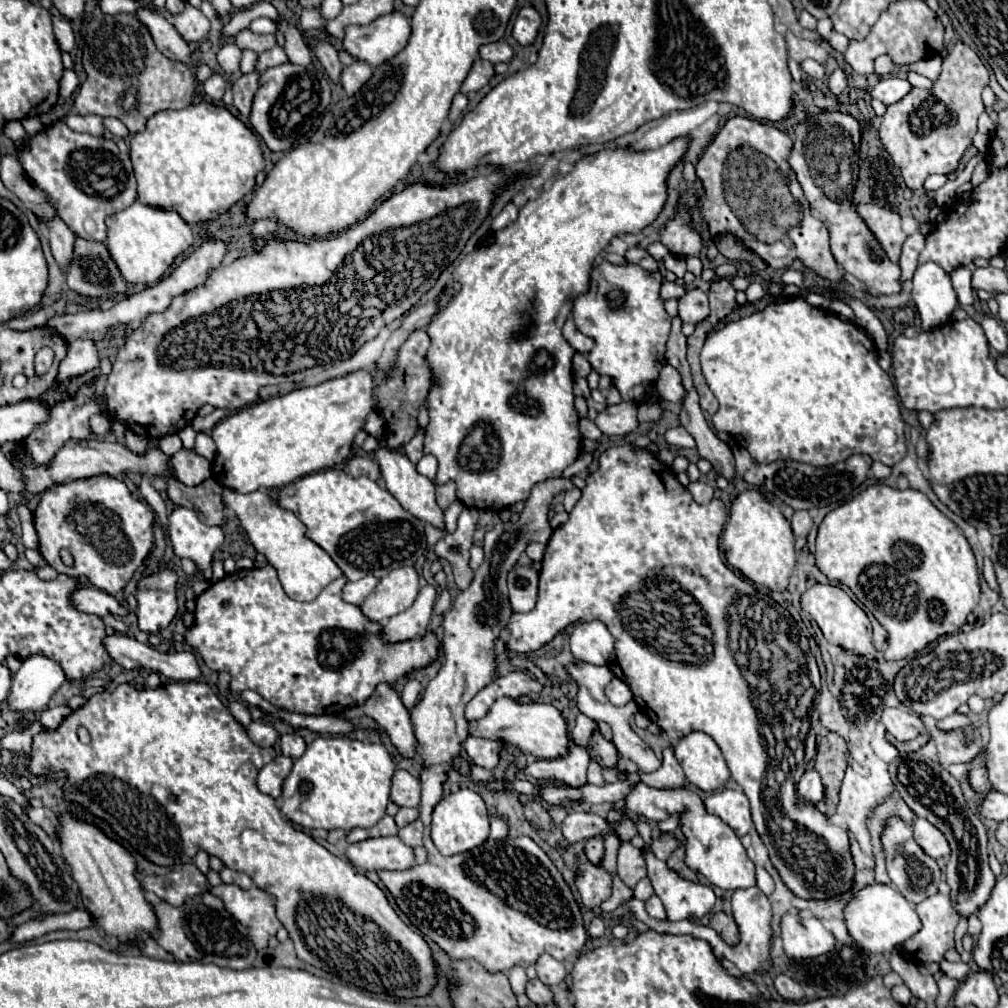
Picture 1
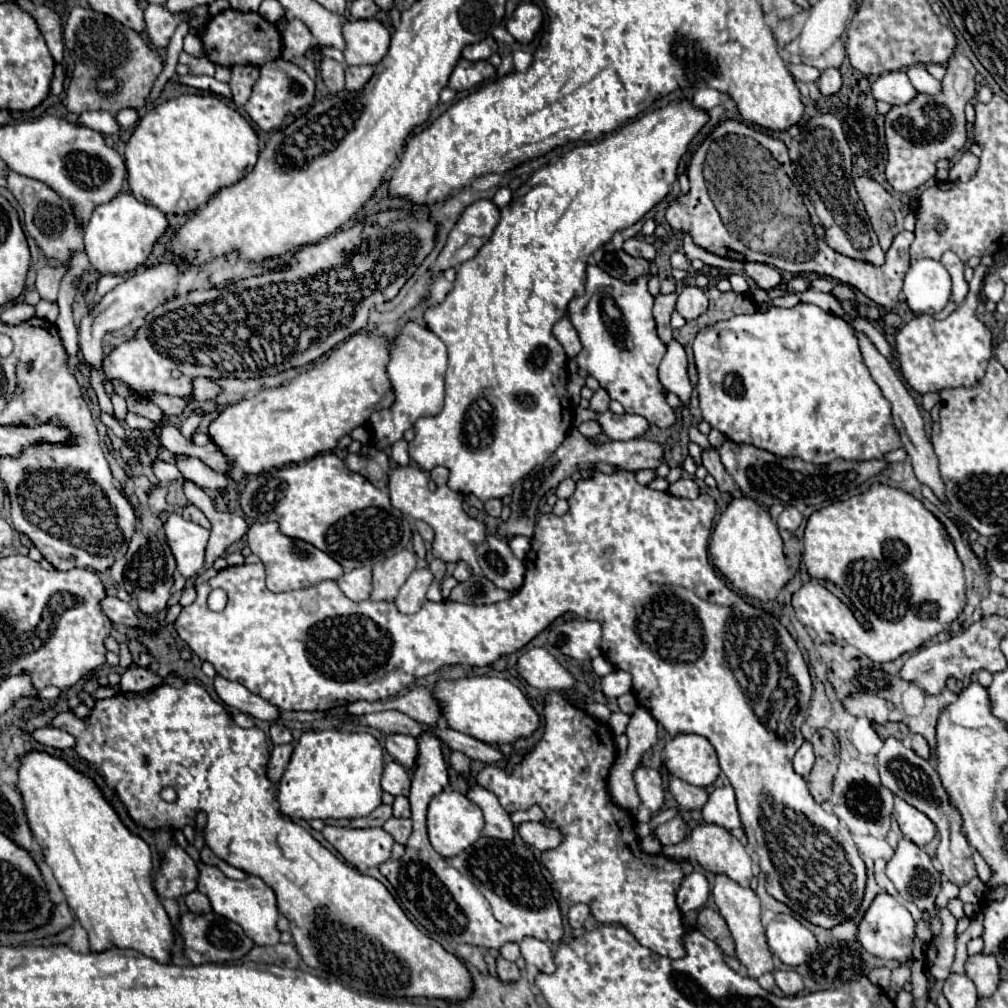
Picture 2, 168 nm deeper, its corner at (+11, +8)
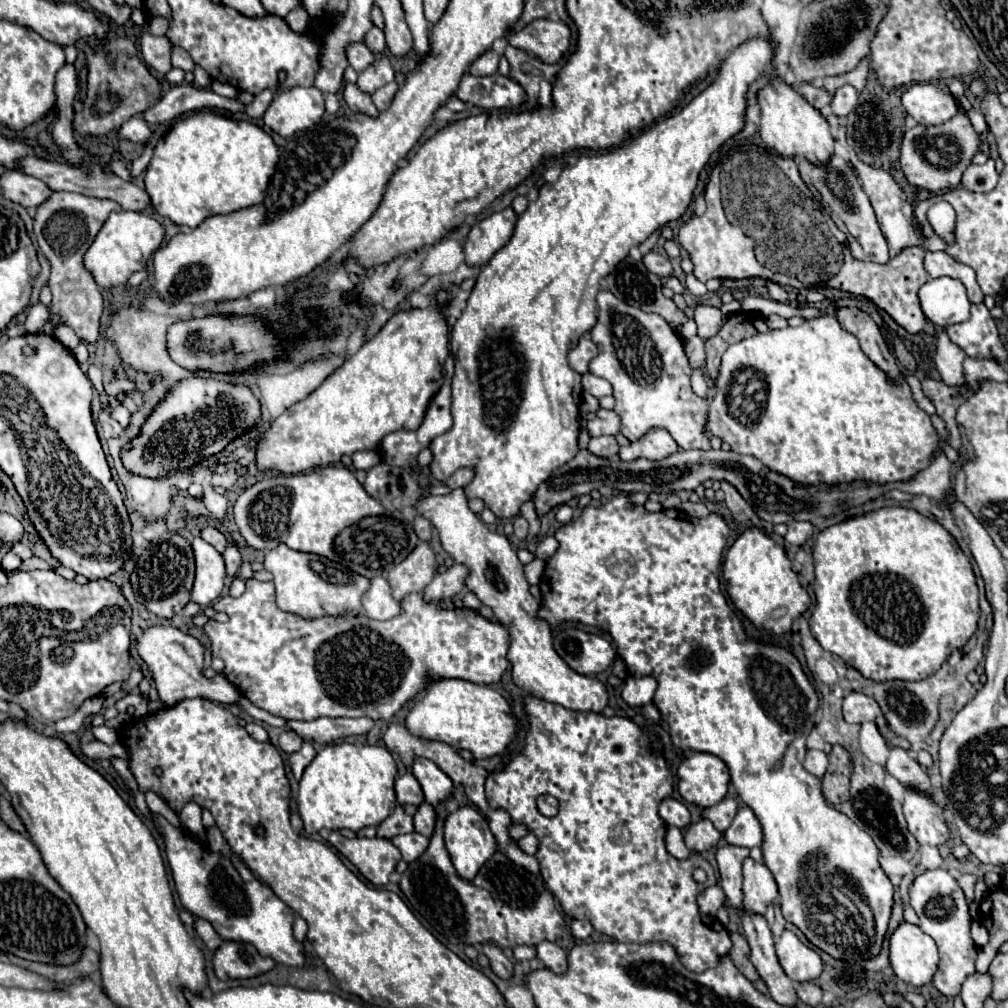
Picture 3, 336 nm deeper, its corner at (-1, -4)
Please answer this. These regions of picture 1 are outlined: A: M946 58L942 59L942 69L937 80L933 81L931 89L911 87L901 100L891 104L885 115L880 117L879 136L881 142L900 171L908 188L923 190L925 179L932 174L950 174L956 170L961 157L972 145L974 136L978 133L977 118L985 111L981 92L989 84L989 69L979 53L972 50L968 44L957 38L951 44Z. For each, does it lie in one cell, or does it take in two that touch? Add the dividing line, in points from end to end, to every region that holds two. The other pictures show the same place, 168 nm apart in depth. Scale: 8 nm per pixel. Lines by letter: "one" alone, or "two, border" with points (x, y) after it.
A: one

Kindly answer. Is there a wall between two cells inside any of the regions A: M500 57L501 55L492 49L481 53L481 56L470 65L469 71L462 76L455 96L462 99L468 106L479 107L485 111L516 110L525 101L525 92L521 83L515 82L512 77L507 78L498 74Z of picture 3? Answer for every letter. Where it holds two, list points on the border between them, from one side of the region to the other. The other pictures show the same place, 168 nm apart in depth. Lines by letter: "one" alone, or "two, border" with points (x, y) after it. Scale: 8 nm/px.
A: two, border (468, 72), (473, 75), (497, 73)

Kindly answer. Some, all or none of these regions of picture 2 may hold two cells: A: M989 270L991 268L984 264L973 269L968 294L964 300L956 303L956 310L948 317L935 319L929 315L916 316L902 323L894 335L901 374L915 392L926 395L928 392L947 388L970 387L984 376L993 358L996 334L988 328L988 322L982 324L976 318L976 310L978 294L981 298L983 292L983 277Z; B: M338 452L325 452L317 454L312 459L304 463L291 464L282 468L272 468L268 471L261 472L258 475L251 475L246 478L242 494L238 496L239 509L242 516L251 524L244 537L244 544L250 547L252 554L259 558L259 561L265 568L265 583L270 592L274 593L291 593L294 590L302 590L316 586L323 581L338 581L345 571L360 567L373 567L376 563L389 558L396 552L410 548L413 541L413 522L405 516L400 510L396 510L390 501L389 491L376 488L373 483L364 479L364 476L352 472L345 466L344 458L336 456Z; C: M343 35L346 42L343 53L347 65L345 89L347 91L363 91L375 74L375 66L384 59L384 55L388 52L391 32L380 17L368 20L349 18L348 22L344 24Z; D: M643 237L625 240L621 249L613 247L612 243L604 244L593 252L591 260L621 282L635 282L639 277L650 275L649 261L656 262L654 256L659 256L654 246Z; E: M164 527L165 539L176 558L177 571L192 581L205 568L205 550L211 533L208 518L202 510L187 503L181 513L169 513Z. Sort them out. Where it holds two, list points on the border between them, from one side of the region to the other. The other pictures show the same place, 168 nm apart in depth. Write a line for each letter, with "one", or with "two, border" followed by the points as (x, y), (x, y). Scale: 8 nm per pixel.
A: one
B: two, border (250, 523), (274, 521), (285, 535), (308, 541), (328, 553), (345, 570)
C: two, border (347, 66), (366, 64), (374, 67)
D: two, border (622, 248), (633, 257), (643, 257), (648, 261)
E: two, border (181, 513), (185, 519), (210, 529)

